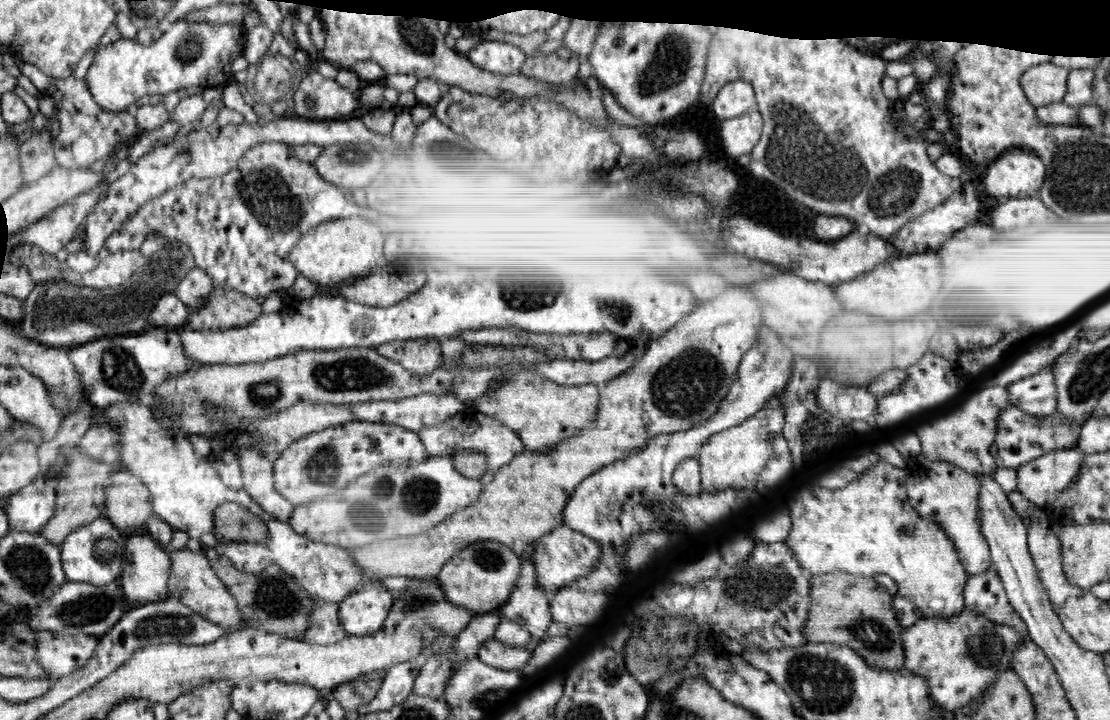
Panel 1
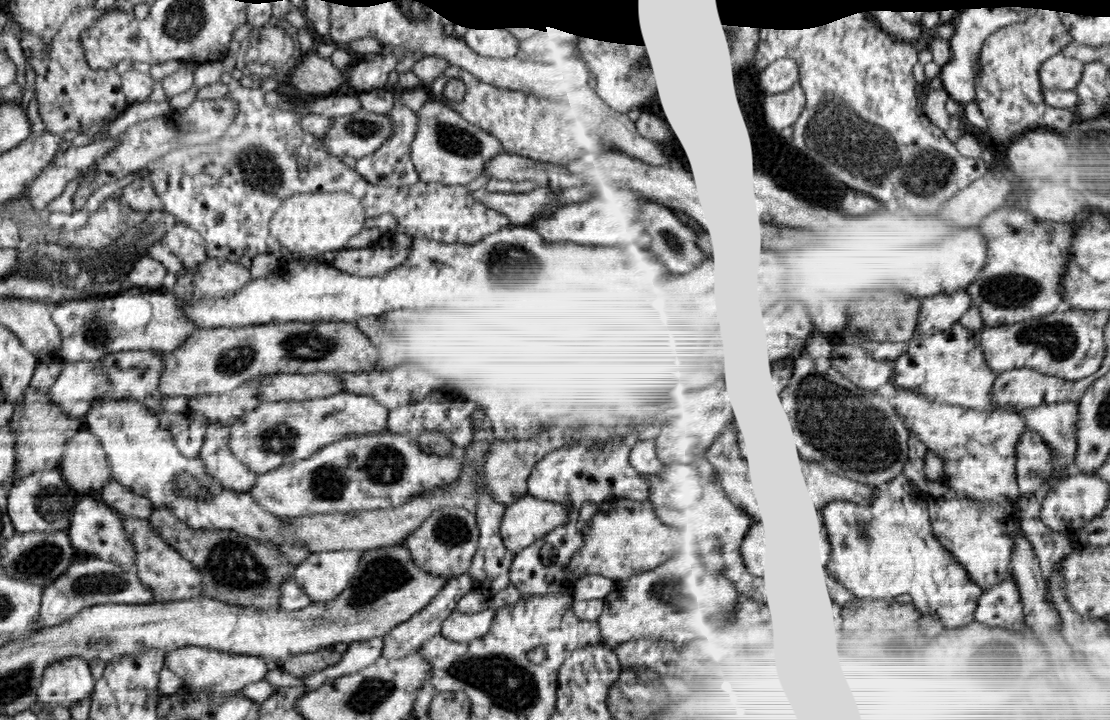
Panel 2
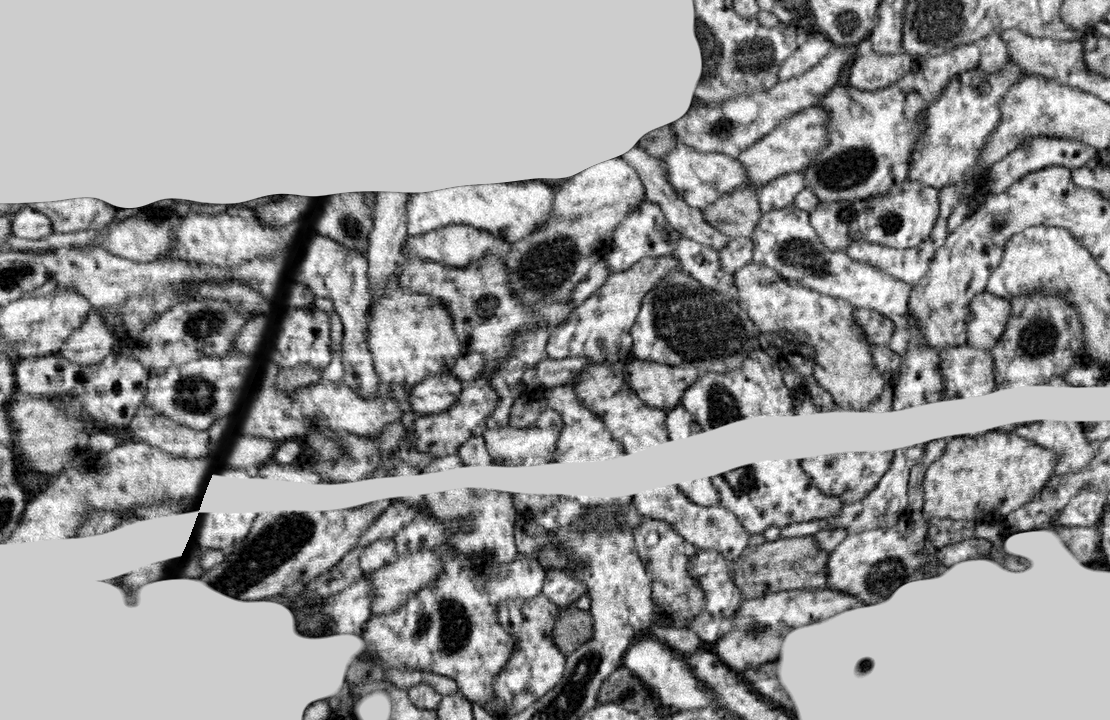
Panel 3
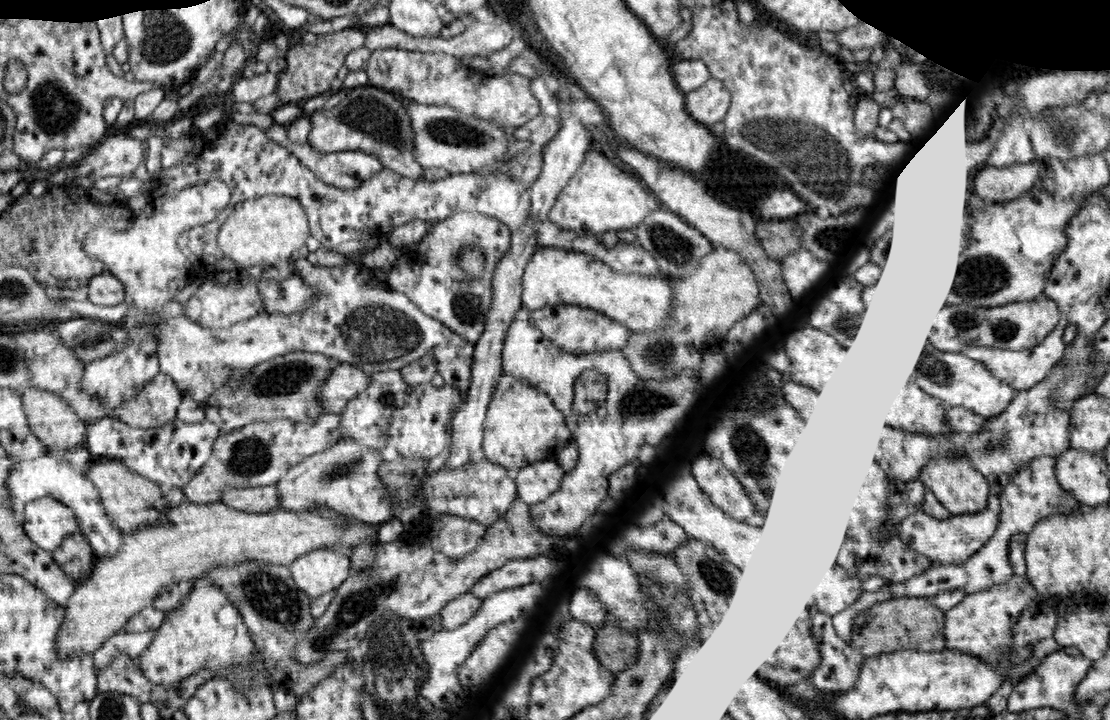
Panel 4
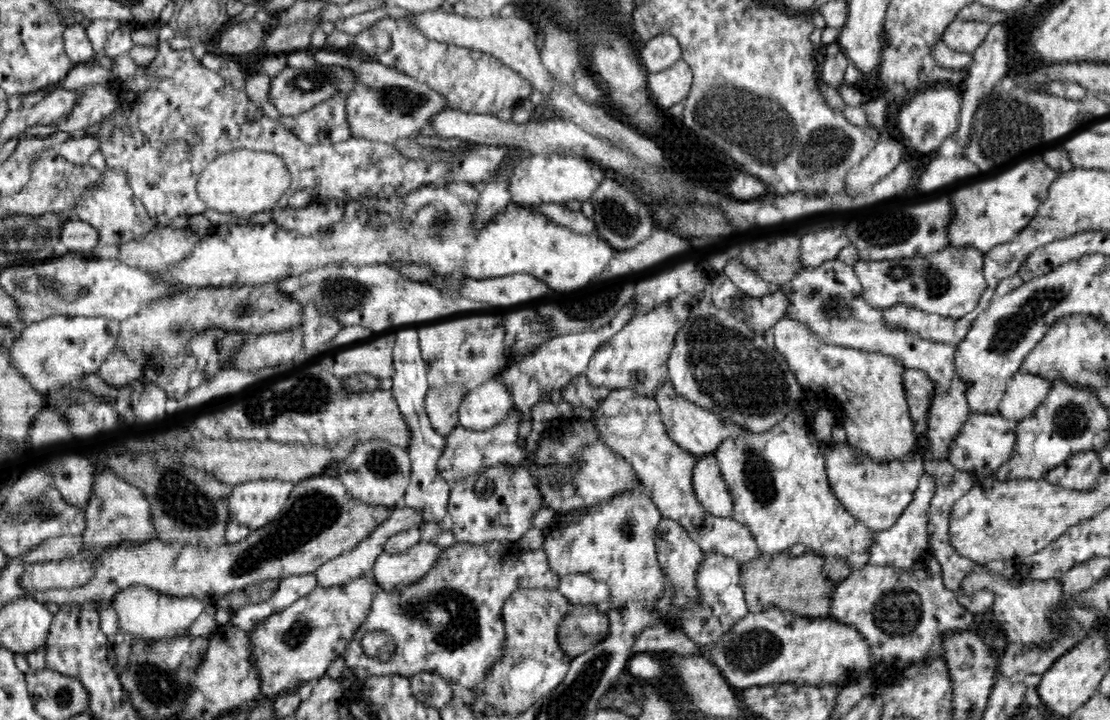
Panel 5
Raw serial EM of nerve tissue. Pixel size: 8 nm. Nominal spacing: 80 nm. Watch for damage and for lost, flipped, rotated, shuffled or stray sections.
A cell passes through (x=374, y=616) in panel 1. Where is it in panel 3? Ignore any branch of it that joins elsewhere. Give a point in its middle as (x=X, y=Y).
(x=220, y=527)

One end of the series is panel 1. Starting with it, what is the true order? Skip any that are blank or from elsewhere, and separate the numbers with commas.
1, 2, 5, 3, 4

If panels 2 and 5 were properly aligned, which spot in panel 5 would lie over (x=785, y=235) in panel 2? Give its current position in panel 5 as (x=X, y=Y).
(x=681, y=220)

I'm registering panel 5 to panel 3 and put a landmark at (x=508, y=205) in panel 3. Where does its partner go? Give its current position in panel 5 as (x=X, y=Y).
(x=574, y=263)

